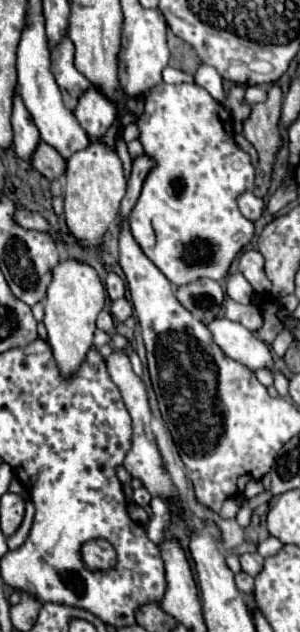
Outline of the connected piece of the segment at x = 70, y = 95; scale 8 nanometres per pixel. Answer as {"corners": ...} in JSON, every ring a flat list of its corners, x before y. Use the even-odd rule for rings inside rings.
{"corners":[[65,31,65,37,61,39,61,45,57,45,57,49,51,49,51,71,53,71,53,75,55,75,55,81,57,81,59,89,61,89,63,103,65,103,65,107,67,107,69,111,75,109,79,97,91,87,91,83,75,69,75,65,73,65,73,55,75,55,75,53,73,53,73,43,69,41,67,31]]}

